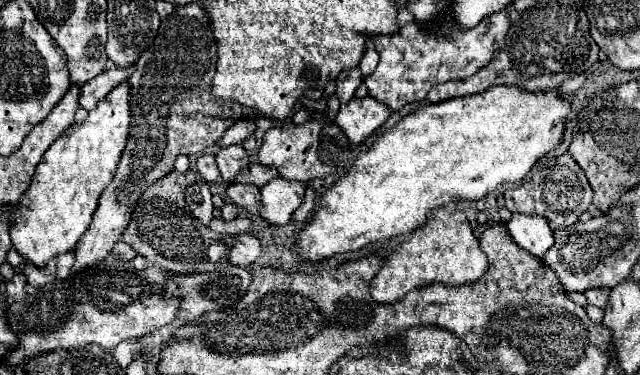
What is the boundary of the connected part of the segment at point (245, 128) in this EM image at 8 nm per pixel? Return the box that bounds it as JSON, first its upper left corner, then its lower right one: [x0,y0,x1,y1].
[219,118,257,148]

